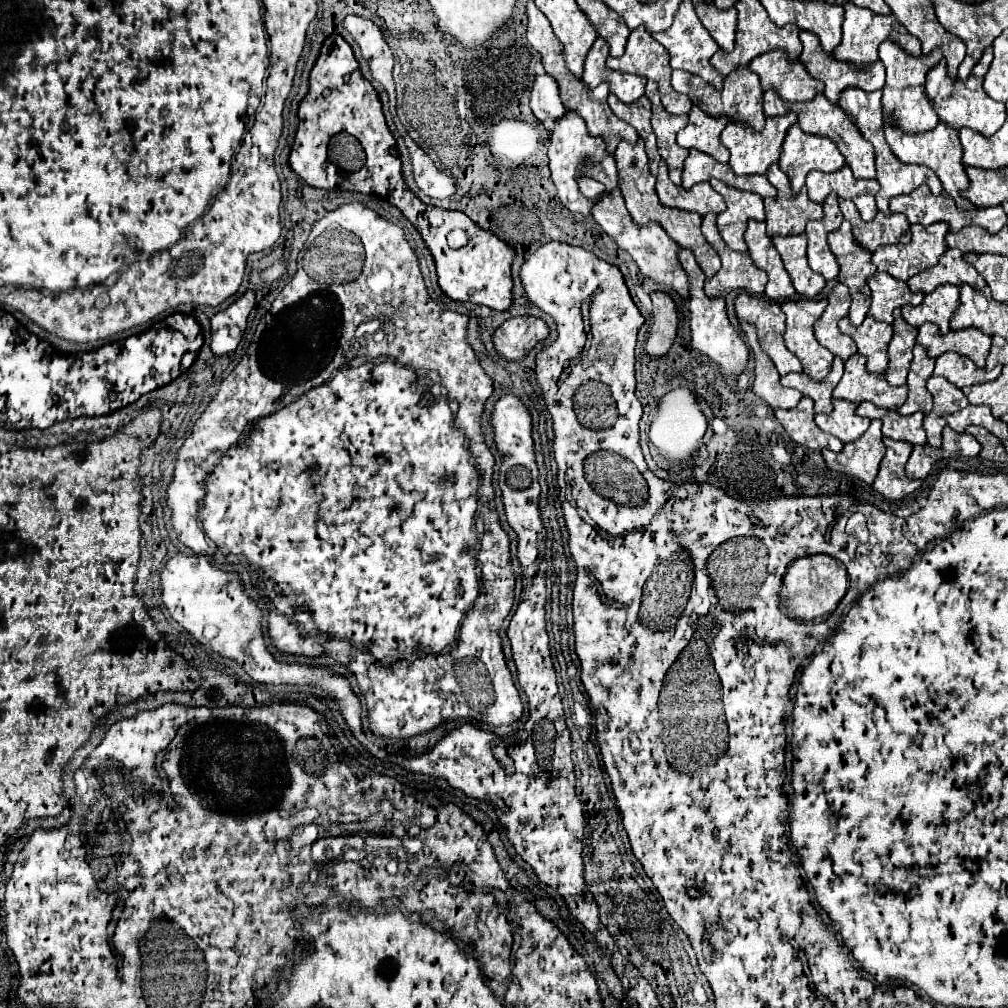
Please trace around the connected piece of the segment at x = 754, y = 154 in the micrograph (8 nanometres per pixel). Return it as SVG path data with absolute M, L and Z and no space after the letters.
M786 113L782 117L768 117L762 131L750 131L746 123L734 123L730 121L726 129L722 131L722 143L730 151L730 167L736 175L764 175L766 169L780 159L780 147L784 143L788 127L796 123L796 117L792 113Z

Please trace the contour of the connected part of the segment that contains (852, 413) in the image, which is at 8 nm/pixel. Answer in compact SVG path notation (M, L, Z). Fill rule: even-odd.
M834 399L834 411L828 415L816 415L816 425L844 443L856 441L870 425L868 417L856 415L856 407L858 405L852 401Z

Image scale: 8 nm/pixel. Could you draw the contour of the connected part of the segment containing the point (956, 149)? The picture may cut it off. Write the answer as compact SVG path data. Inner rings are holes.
M888 121L884 125L884 133L886 133L886 141L892 147L894 155L902 161L902 163L916 163L916 165L926 165L930 167L938 179L942 181L944 191L956 201L958 209L974 209L974 205L962 195L968 189L968 177L962 165L962 143L958 139L958 131L954 131L952 127L946 127L946 123L938 123L932 131L924 133L924 135L912 135L912 133L902 133L892 121Z

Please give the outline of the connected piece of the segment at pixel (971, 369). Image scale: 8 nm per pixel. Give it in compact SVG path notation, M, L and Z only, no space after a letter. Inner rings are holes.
M952 351L952 353L944 353L944 355L940 355L936 359L934 375L942 375L950 383L954 383L956 387L964 387L964 385L976 385L976 383L994 381L1000 375L1000 369L1002 369L1000 365L994 367L992 371L980 369L974 363L970 363L968 357L958 355L956 351Z

